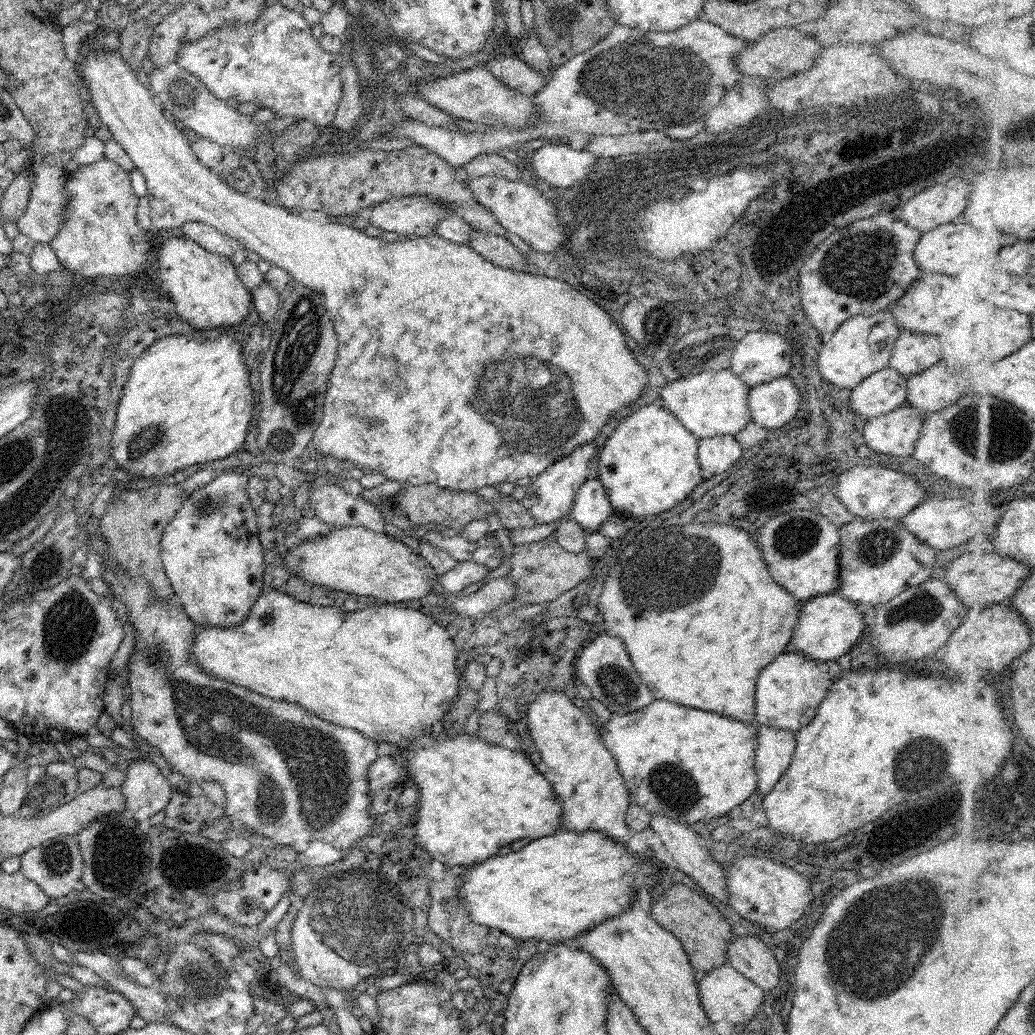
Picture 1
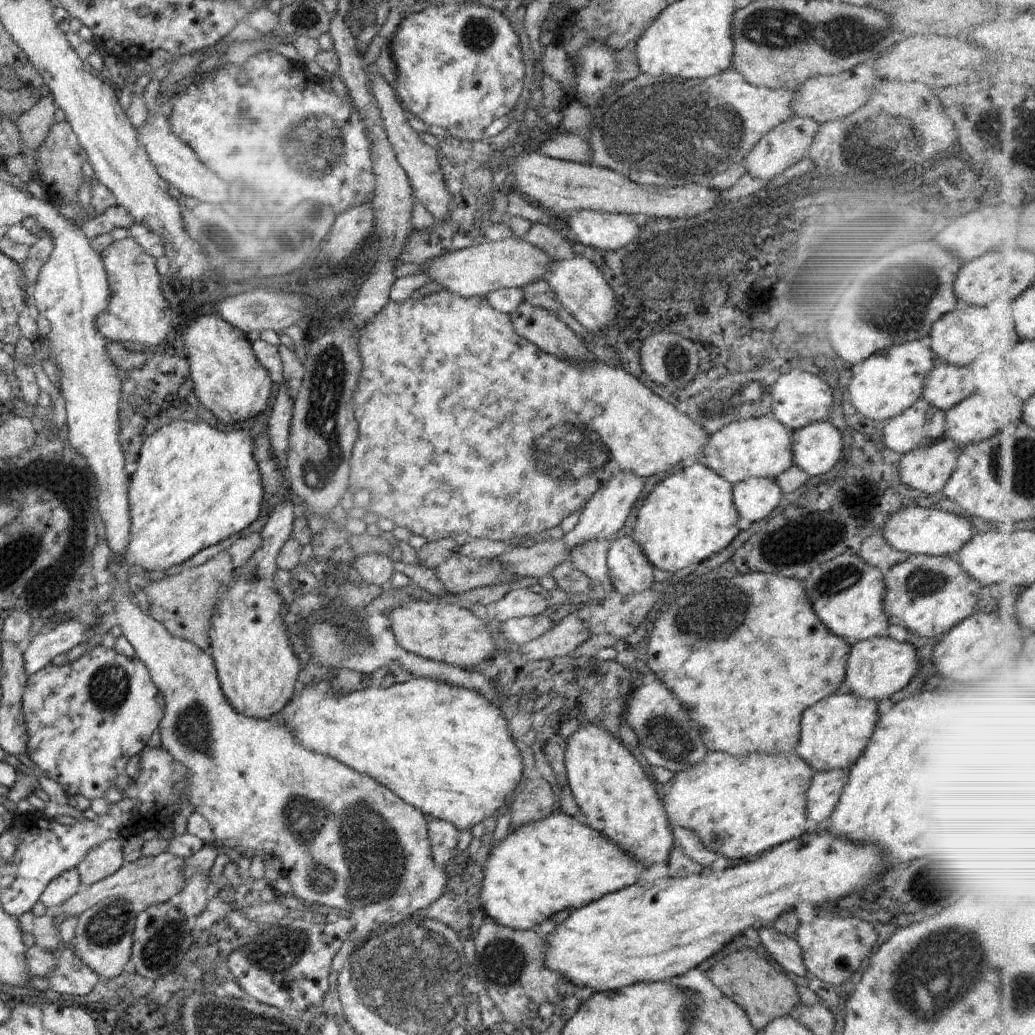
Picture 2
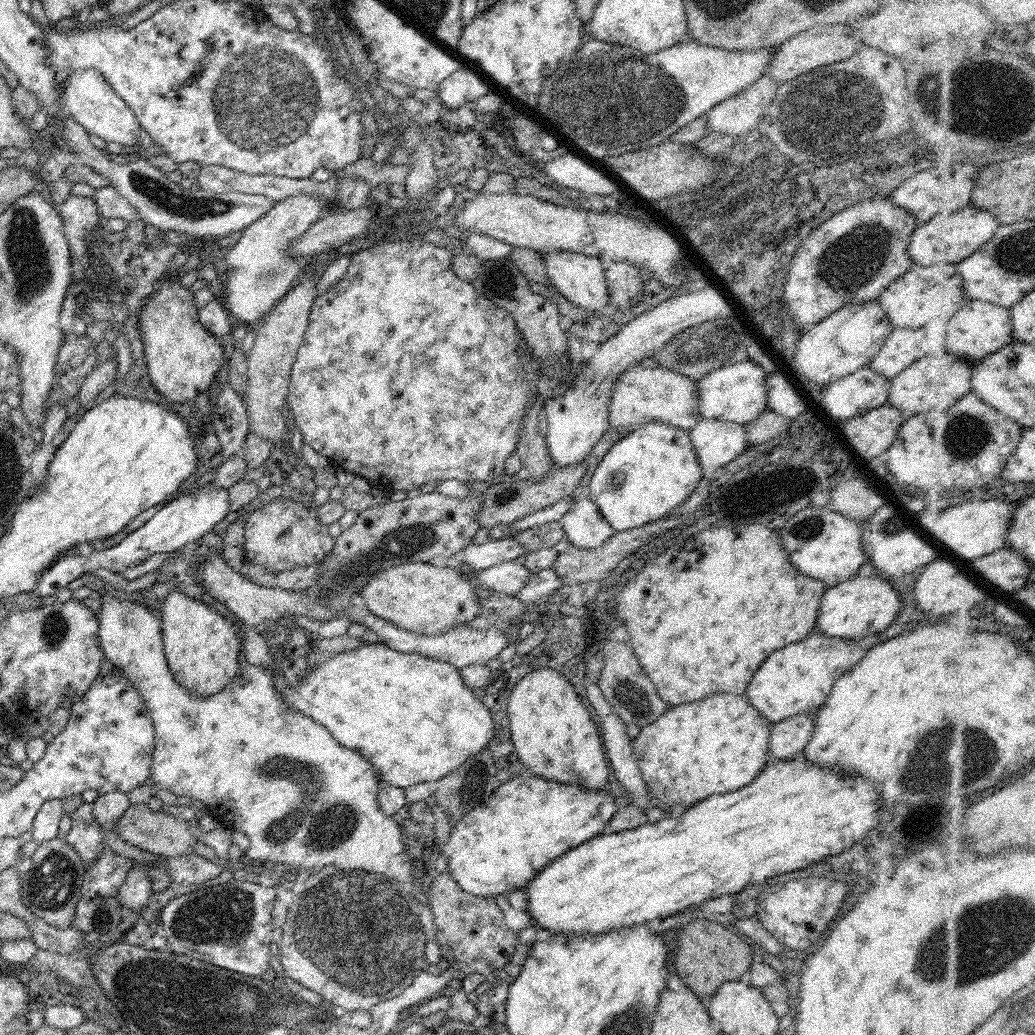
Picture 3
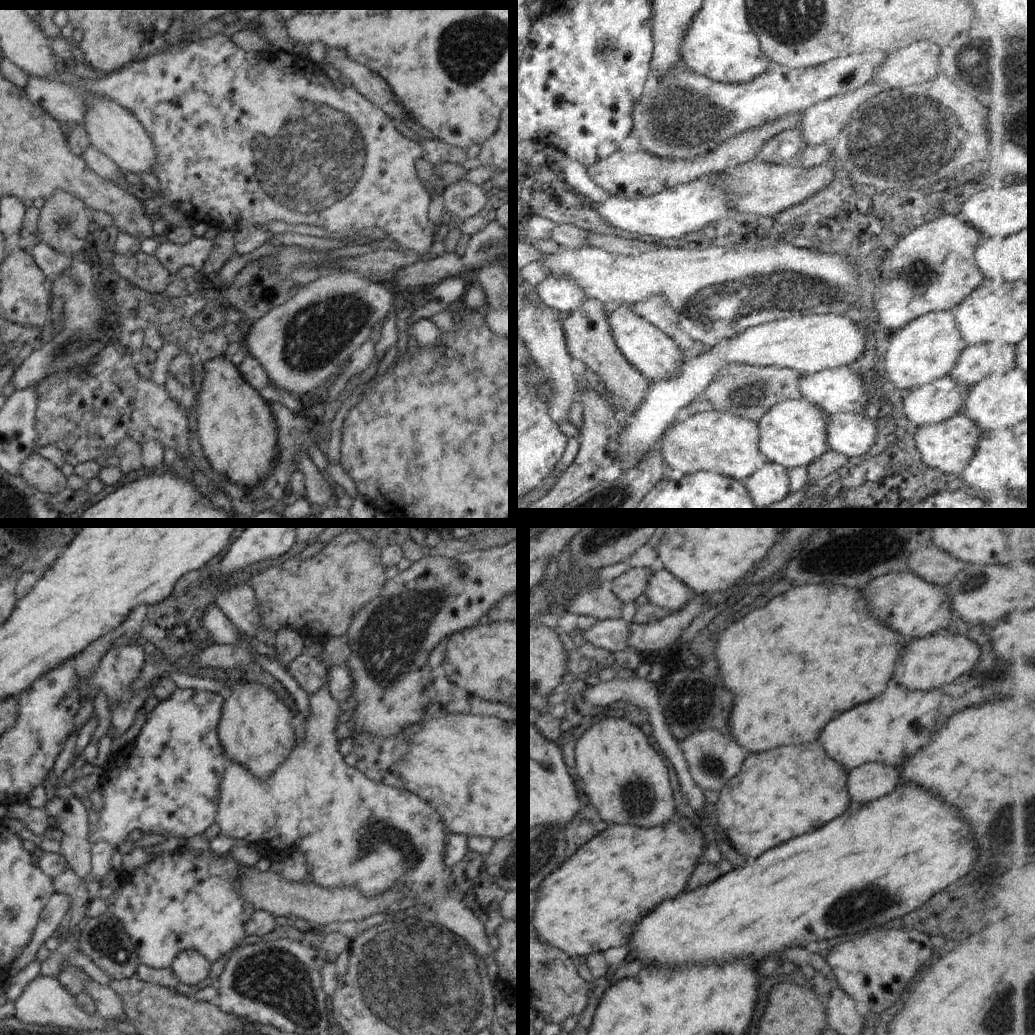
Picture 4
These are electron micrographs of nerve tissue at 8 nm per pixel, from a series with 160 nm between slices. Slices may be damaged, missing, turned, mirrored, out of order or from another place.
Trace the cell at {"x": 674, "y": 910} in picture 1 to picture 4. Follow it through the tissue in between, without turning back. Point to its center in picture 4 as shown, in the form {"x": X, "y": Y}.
{"x": 795, "y": 1013}

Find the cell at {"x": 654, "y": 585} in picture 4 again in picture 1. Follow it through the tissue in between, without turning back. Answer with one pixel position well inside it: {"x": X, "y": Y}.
{"x": 592, "y": 508}

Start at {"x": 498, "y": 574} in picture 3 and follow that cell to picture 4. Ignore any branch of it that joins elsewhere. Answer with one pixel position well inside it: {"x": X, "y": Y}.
{"x": 613, "y": 635}

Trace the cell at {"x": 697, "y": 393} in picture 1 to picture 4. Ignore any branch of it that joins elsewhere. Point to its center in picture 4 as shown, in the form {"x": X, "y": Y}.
{"x": 793, "y": 433}

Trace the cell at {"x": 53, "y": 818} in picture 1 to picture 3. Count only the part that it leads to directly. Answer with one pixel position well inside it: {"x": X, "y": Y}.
{"x": 168, "y": 837}

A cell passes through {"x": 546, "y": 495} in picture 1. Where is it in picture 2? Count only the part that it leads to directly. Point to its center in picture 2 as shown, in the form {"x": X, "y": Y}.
{"x": 607, "y": 512}

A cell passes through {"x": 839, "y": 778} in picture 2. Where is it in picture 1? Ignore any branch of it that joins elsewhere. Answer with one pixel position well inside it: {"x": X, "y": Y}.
{"x": 775, "y": 748}

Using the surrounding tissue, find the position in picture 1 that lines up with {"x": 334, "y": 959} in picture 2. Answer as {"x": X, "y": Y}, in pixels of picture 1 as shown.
{"x": 289, "y": 892}

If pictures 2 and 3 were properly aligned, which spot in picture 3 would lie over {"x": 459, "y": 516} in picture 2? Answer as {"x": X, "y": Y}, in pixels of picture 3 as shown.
{"x": 406, "y": 471}

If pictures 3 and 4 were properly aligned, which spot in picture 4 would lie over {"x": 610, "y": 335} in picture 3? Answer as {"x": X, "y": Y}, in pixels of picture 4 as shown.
{"x": 647, "y": 377}

